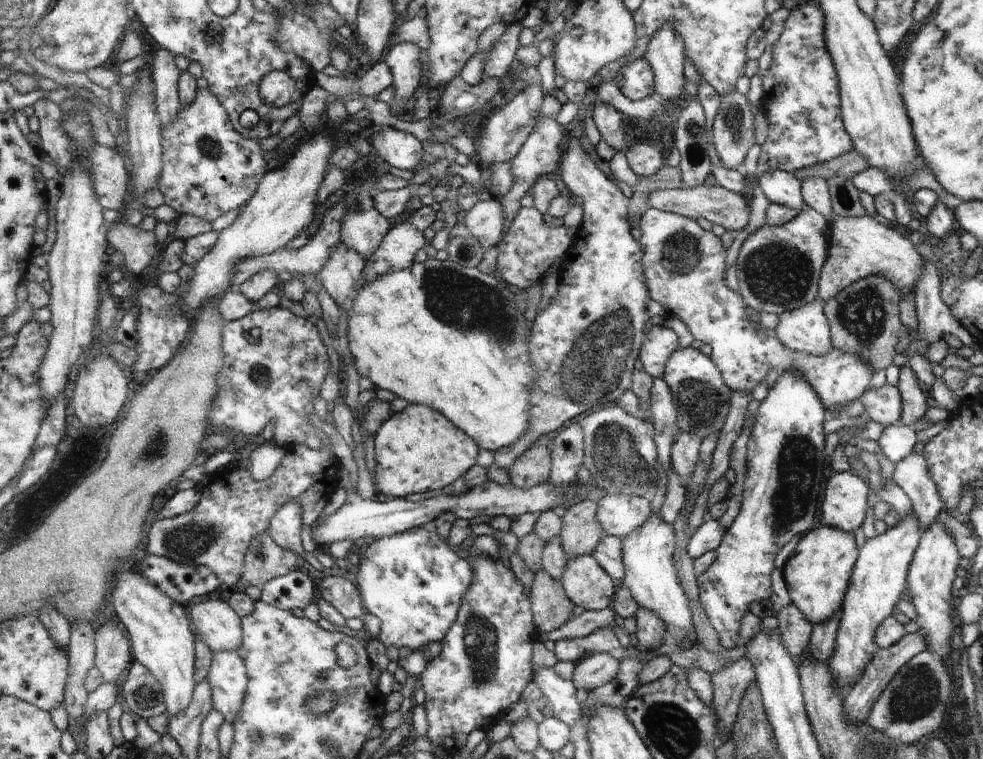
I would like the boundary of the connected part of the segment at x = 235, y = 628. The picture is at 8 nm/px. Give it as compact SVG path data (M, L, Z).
M211 598L201 599L187 605L188 616L194 632L215 652L235 650L243 642L242 618L226 601Z

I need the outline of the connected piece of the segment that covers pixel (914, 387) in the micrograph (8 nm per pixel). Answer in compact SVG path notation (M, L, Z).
M906 364L899 367L898 380L896 383L901 400L900 424L913 426L923 414L926 407L925 396L918 387L918 379L913 370Z

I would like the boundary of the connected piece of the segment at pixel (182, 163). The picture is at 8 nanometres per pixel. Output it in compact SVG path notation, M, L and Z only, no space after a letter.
M209 86L197 92L197 98L191 104L181 104L179 112L171 116L167 126L162 126L163 145L163 176L159 191L164 196L165 204L175 210L178 215L192 214L206 221L217 220L225 212L238 208L239 210L250 202L259 192L259 185L265 178L267 159L265 150L261 149L259 139L249 139L241 133L231 122L226 108Z

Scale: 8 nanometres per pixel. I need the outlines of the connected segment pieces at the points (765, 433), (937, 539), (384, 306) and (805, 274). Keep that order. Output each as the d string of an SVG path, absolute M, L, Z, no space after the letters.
M795 370L781 372L757 407L746 443L746 465L739 512L725 529L721 544L715 550L715 561L703 574L697 576L703 612L717 634L719 646L725 649L737 644L739 622L749 604L765 601L771 596L770 574L775 570L775 554L793 536L805 534L813 526L823 476L823 420L824 408L817 400L817 394L797 376Z
M935 516L933 522L925 528L925 532L920 533L917 548L913 552L907 569L905 589L917 614L914 622L927 644L927 652L937 654L941 659L949 654L951 636L955 630L949 606L955 594L951 588L951 582L955 578L955 568L957 568L959 558L953 536L945 530L945 526Z
M427 258L424 263L415 264L412 268L399 269L393 273L385 274L378 280L364 288L356 297L354 306L349 312L348 322L348 347L353 358L353 368L356 372L372 381L378 389L384 389L394 393L397 398L404 399L408 403L426 405L428 408L439 410L445 414L457 428L467 432L473 440L476 440L480 448L497 452L503 448L509 448L519 442L519 438L525 438L533 428L533 406L536 385L542 380L540 368L529 356L529 344L527 338L532 336L529 332L529 324L523 316L523 311L518 308L517 294L513 294L511 286L496 276L483 274L479 268L463 267L450 260L440 262L434 258Z
M806 207L785 224L764 224L748 232L734 263L744 303L755 312L779 315L816 299L818 276L827 256L830 232L827 218Z

